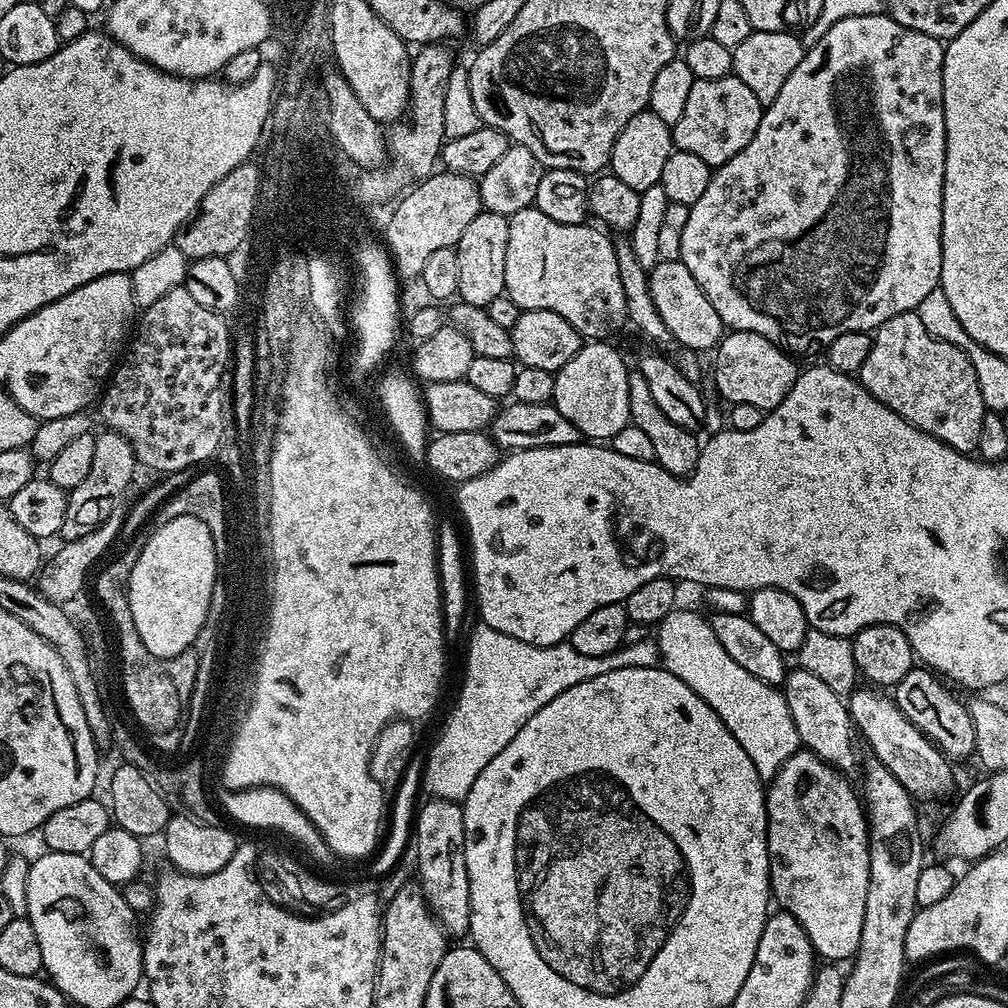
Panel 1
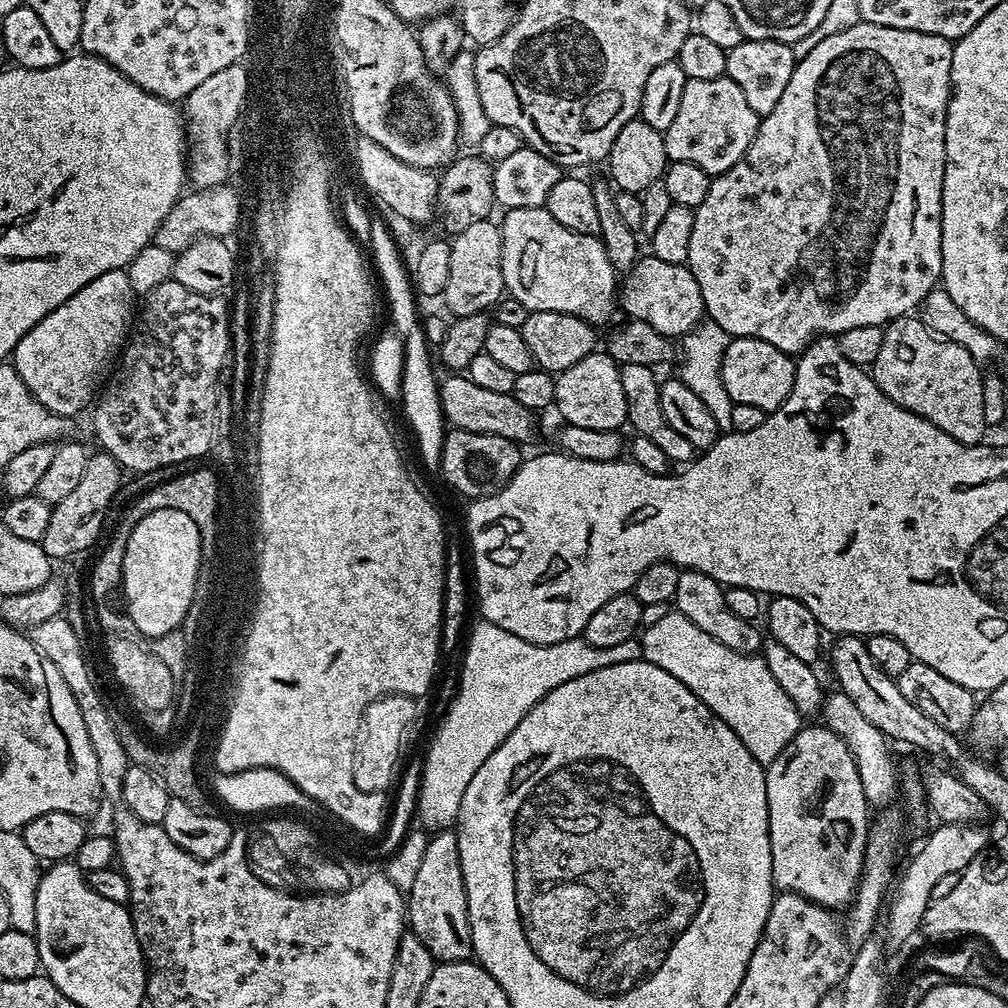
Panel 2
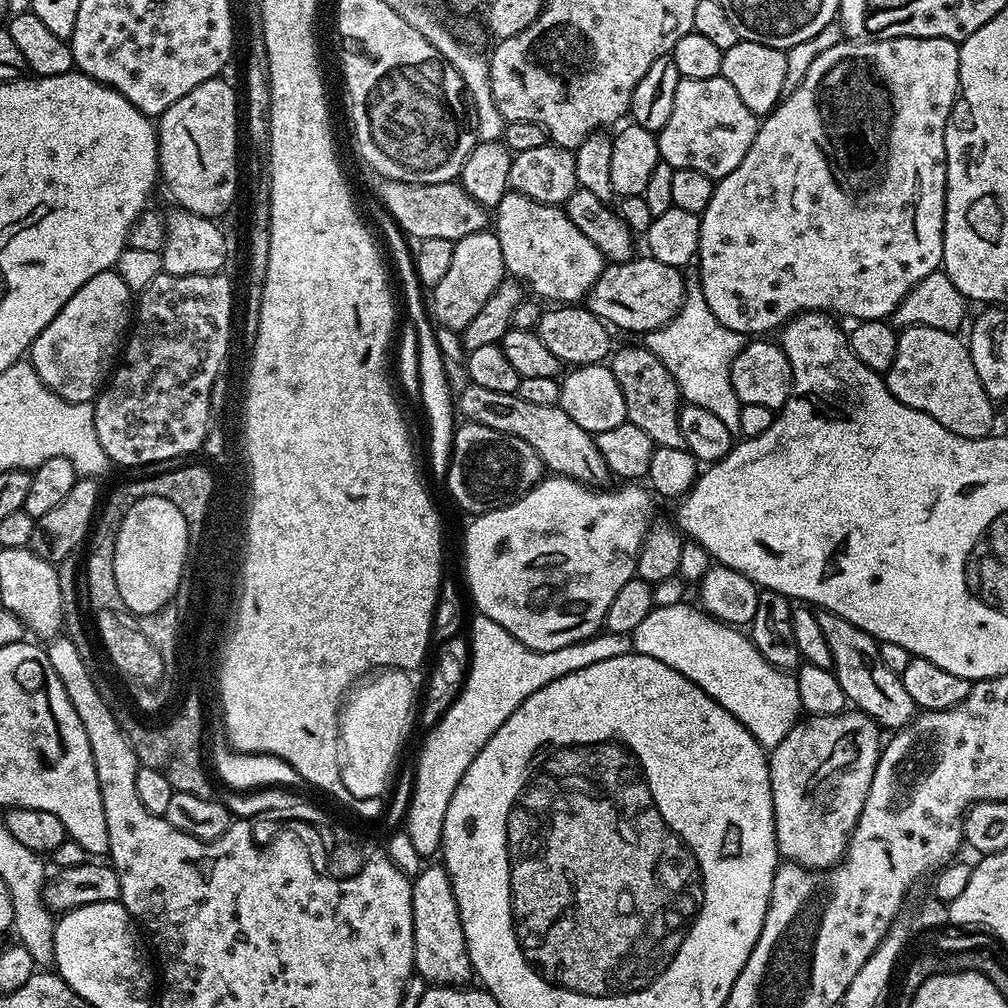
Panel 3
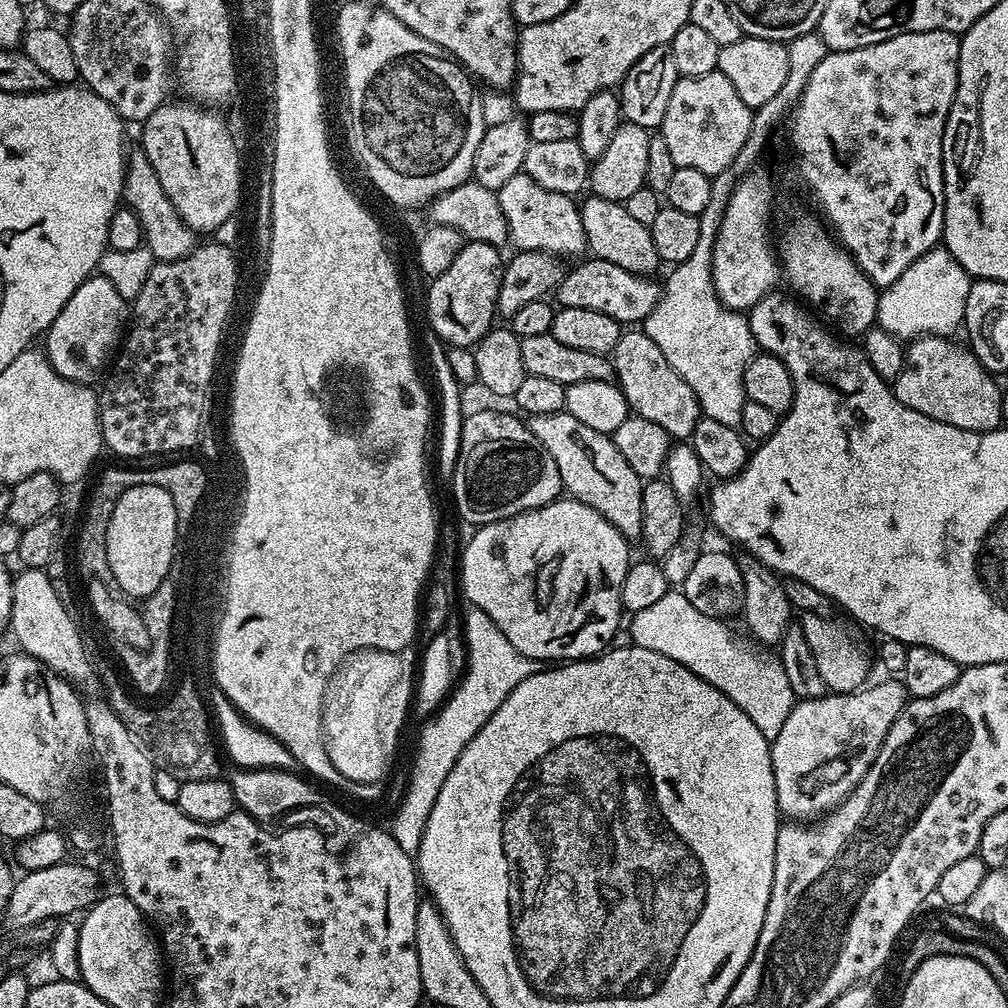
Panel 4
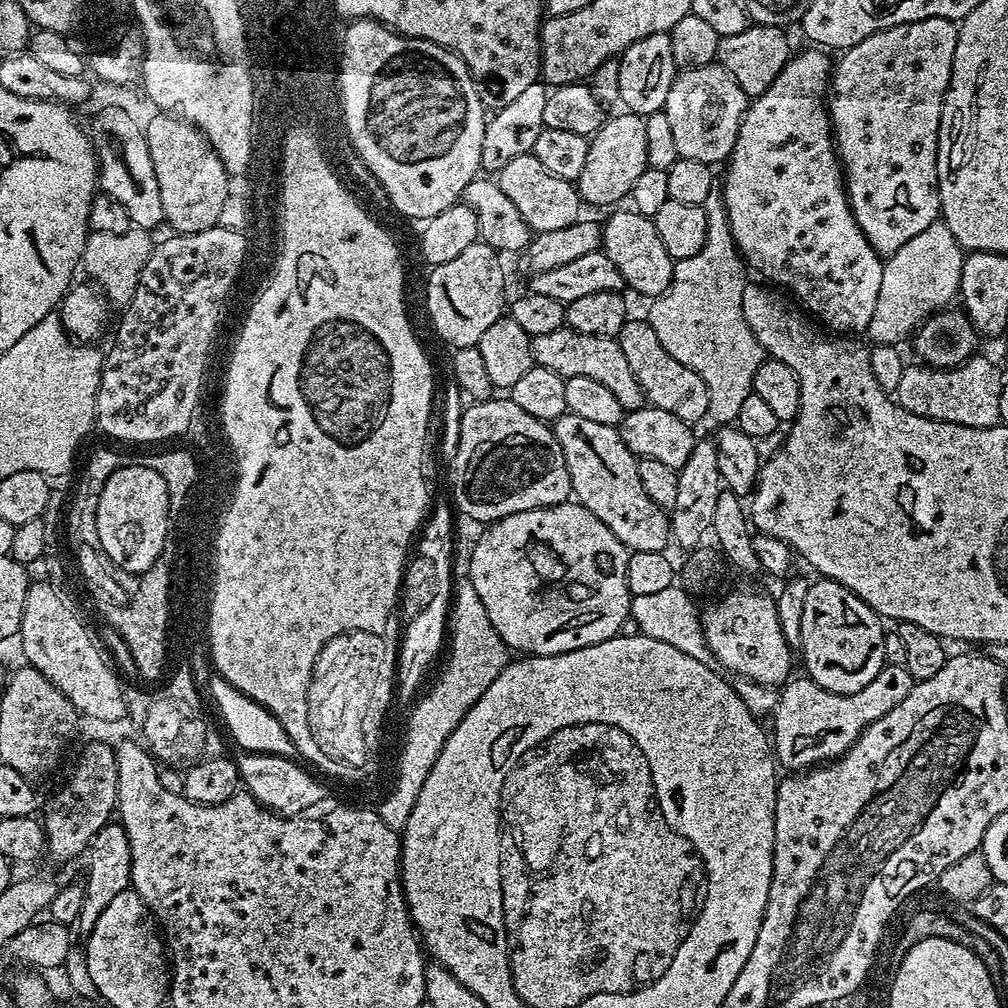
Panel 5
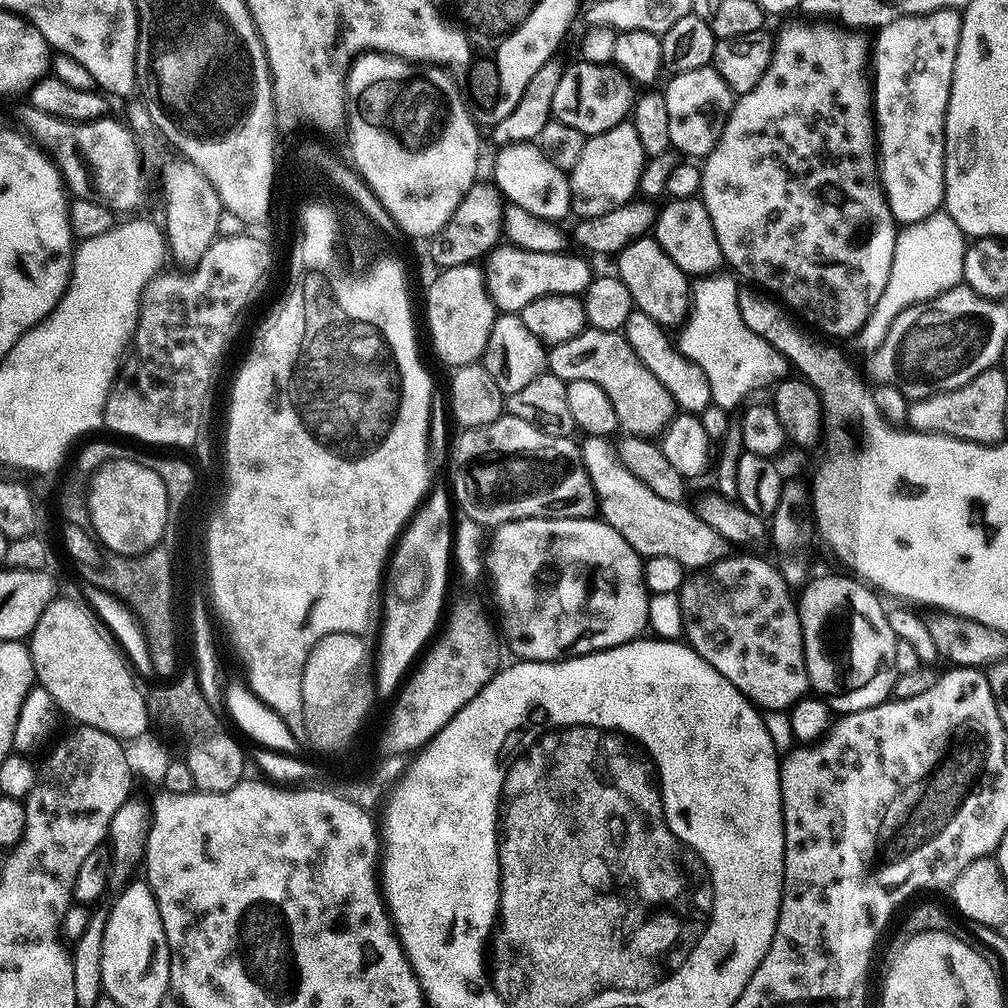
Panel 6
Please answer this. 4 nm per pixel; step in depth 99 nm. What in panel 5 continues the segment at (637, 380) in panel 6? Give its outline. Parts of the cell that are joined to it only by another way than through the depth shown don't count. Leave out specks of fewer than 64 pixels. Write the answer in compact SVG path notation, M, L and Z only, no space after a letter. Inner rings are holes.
M565 326L550 334L533 336L532 358L535 367L549 368L559 376L594 378L594 382L602 382L602 386L607 386L614 393L614 398L618 398L625 413L645 407L644 391L640 389L640 383L636 381L630 370L630 362L626 362L626 354L622 354L619 339L610 336L582 334Z

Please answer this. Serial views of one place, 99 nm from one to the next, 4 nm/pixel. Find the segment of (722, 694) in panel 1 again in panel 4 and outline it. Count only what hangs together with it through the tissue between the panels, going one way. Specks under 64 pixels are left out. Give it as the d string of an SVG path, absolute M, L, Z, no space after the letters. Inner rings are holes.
M670 590L665 596L658 598L658 602L654 602L654 606L646 606L646 610L631 613L630 620L632 620L632 625L630 625L632 642L635 647L658 650L658 654L666 654L666 658L674 658L674 662L686 666L686 670L690 670L694 674L698 674L698 678L710 682L710 686L722 690L722 694L726 694L726 698L730 698L730 702L734 702L734 706L738 706L738 710L742 710L746 714L746 718L750 718L750 722L754 722L754 726L758 726L758 730L762 730L762 734L768 741L771 742L778 734L778 730L782 730L786 718L790 718L790 710L797 698L791 692L786 672L775 655L767 656L767 651L761 650L759 647L751 648L746 641L739 640L727 628L727 623L723 619L702 614L697 607L687 601L683 591L680 590Z

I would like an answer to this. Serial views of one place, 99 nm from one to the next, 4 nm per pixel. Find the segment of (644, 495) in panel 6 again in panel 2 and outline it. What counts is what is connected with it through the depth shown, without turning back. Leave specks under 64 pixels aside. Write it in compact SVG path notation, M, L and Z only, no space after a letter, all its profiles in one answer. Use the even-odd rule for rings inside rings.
M448 374L439 381L439 389L445 421L455 431L494 434L517 442L530 439L536 432L537 417L529 408L522 406L522 402L515 400L511 392L498 394L495 390L486 390L466 374Z

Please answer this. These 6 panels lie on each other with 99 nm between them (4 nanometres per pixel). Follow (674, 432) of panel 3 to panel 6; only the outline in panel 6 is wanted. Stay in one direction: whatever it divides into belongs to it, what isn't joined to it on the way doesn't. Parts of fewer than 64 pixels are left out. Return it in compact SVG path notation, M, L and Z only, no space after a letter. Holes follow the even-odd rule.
M639 310L632 311L630 318L626 318L622 329L626 342L630 342L634 354L638 354L642 366L646 366L646 370L650 370L650 374L654 374L654 378L666 388L677 409L680 412L701 414L708 405L712 404L710 382L706 382L706 374L702 374L702 366L690 362L690 358L686 358L680 353L673 337L671 340L664 330L666 328L663 323L650 318L650 314Z

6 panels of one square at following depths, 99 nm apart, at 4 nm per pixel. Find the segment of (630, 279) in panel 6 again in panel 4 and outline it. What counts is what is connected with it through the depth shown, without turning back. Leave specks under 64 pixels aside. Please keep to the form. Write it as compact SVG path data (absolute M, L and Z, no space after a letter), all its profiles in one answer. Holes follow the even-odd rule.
M595 194L589 197L585 204L579 205L582 226L588 239L587 251L597 260L614 262L614 266L622 266L622 270L630 270L639 276L651 277L656 274L652 272L662 268L662 261L654 247L651 227L635 220L624 209L623 203Z

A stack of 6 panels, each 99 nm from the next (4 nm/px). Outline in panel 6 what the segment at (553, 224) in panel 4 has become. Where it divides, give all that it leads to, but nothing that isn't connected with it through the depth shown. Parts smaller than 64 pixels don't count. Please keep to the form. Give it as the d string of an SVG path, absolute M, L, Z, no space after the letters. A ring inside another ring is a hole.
M535 143L506 144L499 149L496 165L492 172L496 175L495 187L509 204L522 206L530 214L543 220L560 222L564 215L572 212L572 191L568 185L565 169L554 166L550 158Z

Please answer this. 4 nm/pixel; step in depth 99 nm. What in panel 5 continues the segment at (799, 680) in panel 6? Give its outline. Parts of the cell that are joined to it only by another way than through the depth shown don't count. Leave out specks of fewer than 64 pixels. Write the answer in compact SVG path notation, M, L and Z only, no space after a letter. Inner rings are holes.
M736 588L721 600L702 608L704 637L712 651L712 660L721 669L724 667L725 673L737 672L735 675L739 679L773 690L789 683L794 655L794 649L782 632L776 605L772 596L770 598L756 588Z

